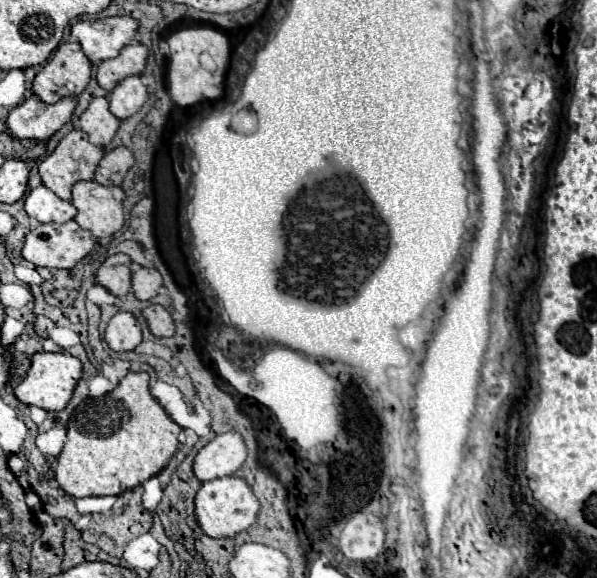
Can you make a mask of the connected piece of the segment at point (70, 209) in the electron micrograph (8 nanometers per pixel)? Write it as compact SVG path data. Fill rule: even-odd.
M40 185L24 199L26 213L40 223L66 223L76 217L76 207L70 201L60 199L48 187Z

